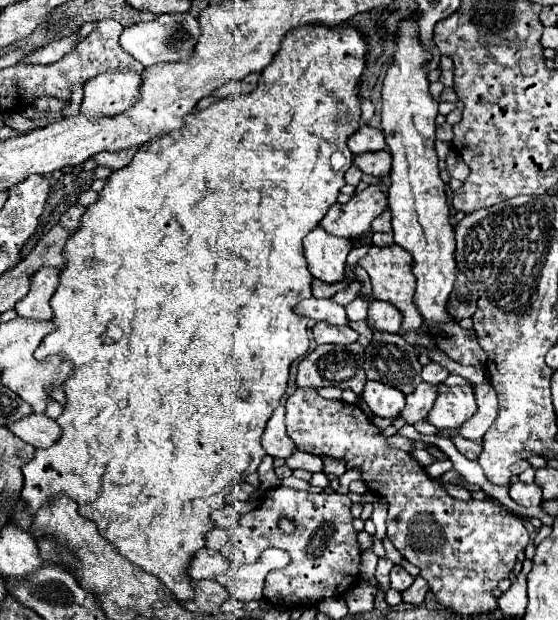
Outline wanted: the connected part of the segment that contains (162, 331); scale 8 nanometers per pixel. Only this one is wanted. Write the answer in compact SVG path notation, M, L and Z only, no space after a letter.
M346 24L334 28L302 26L298 30L290 30L274 62L262 70L256 90L236 98L222 98L206 110L192 112L186 116L180 130L146 142L126 168L110 174L108 184L100 192L100 200L88 206L78 232L66 242L64 256L68 262L60 272L60 284L50 300L56 330L42 340L34 354L36 360L60 354L74 364L70 378L64 382L64 412L56 418L62 428L62 436L50 448L38 448L34 458L22 466L24 488L20 496L30 514L34 514L38 508L52 502L52 496L66 494L78 504L80 516L92 520L100 534L128 560L132 560L132 564L138 564L144 572L158 576L182 604L194 598L186 566L192 562L194 554L206 546L206 532L214 528L210 514L214 508L224 508L228 490L240 478L254 474L266 456L260 436L270 414L286 392L290 364L296 358L302 358L310 346L306 326L308 320L294 314L294 306L312 296L312 274L306 268L302 240L314 226L320 224L326 210L336 202L340 188L346 184L344 174L352 166L352 152L346 146L346 140L360 128L360 100L356 86L366 64L366 50L362 34Z

